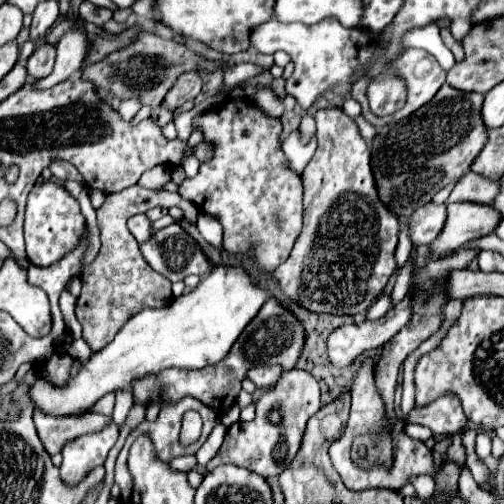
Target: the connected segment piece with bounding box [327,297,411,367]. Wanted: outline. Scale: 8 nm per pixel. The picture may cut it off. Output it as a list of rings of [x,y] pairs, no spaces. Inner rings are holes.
[[[409,297],[377,321],[359,325],[341,325],[327,337],[327,361],[335,367],[347,367],[363,353],[383,347],[411,319]]]

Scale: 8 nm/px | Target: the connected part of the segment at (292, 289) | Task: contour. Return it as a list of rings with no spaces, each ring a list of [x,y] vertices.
[[[319,109],[315,113],[317,121],[317,141],[319,147],[313,159],[301,173],[305,187],[305,213],[303,213],[303,233],[299,235],[289,259],[279,265],[273,273],[281,291],[295,301],[299,307],[315,313],[333,315],[357,315],[365,313],[373,299],[377,299],[387,285],[391,273],[395,271],[395,247],[399,235],[397,217],[385,209],[377,197],[375,179],[371,173],[371,151],[367,141],[361,137],[355,121],[349,119],[343,109]]]

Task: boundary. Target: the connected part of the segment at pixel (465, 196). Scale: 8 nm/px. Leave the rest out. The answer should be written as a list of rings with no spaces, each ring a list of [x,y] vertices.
[[[469,171],[467,175],[463,175],[459,179],[459,183],[455,185],[455,189],[451,191],[451,195],[447,197],[447,205],[449,203],[479,203],[479,205],[489,205],[495,195],[499,193],[499,181],[489,181],[483,179],[481,175],[475,175],[473,171]]]

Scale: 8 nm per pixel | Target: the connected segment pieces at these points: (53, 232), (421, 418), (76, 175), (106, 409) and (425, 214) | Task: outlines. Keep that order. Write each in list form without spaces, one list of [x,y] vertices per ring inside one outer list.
[[[45,181],[41,185],[35,185],[27,199],[25,209],[25,251],[27,259],[33,265],[47,267],[59,259],[63,259],[67,253],[75,249],[85,229],[85,217],[81,215],[79,203],[73,195],[69,195],[63,185],[55,181]]]
[[[445,393],[431,405],[425,405],[425,409],[413,409],[407,417],[407,423],[425,425],[433,431],[433,435],[453,435],[465,429],[467,417],[461,409],[459,397]]]
[[[53,161],[51,171],[53,171],[53,175],[57,177],[59,183],[63,183],[63,181],[77,181],[77,183],[85,185],[81,173],[71,163],[67,163],[67,161]]]
[[[108,393],[102,397],[90,410],[90,413],[99,413],[102,415],[112,415],[115,406],[115,394]]]
[[[425,203],[419,209],[415,209],[415,213],[409,217],[409,239],[413,245],[429,245],[433,239],[437,239],[437,235],[443,229],[447,217],[447,209],[445,205],[437,205],[437,203]]]

